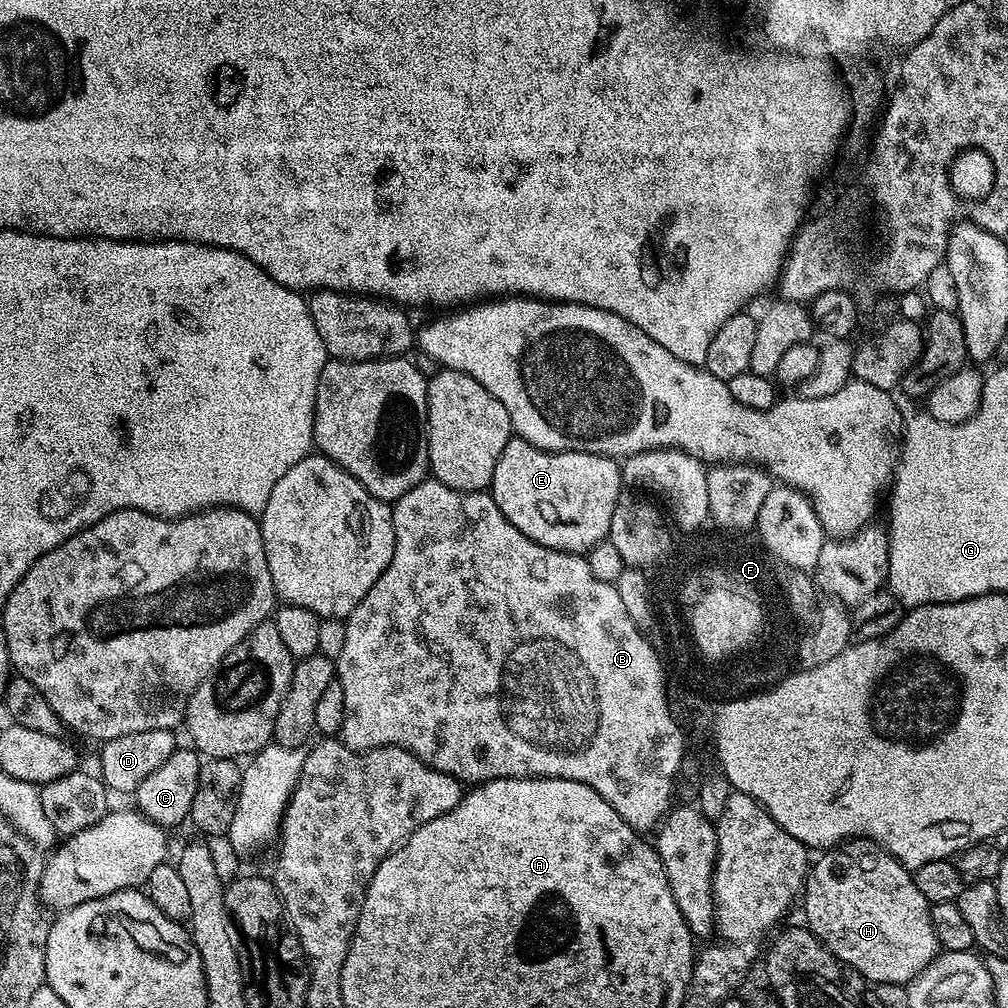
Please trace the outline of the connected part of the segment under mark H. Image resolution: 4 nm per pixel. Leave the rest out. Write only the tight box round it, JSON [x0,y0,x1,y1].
[802,842,941,986]

